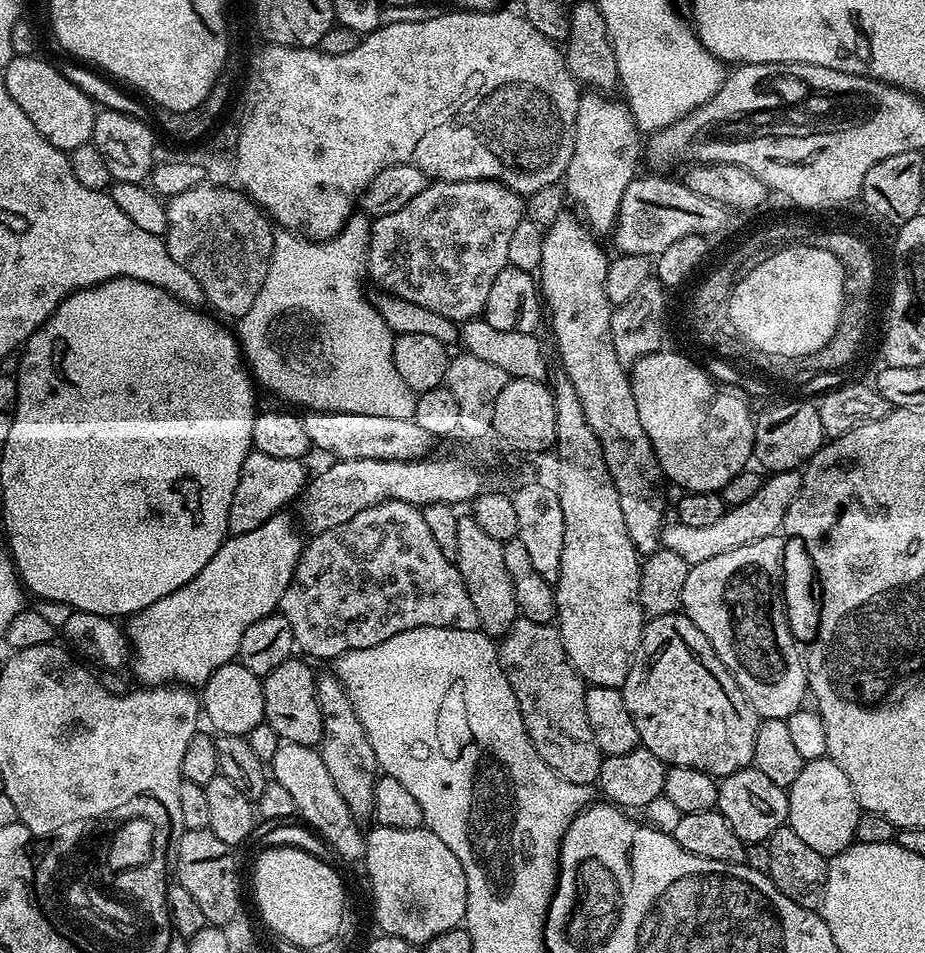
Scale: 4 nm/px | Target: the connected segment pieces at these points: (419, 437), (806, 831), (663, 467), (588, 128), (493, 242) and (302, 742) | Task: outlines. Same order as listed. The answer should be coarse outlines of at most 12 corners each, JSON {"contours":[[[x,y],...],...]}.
{"contours":[[[308,410],[312,448],[336,460],[419,460],[415,419]],[[807,761],[787,793],[787,827],[831,858],[854,843],[850,778]],[[676,350],[631,365],[661,473],[720,492],[753,459],[749,405]],[[581,95],[562,177],[596,234],[615,229],[642,136],[630,108]],[[429,183],[373,219],[367,275],[475,320],[525,197]],[[303,659],[264,681],[264,718],[281,741],[322,738],[317,673]]]}

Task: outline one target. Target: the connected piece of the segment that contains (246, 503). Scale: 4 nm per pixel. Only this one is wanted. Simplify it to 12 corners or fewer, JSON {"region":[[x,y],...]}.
{"region":[[255,450],[242,462],[229,533],[258,530],[299,497],[304,460]]}

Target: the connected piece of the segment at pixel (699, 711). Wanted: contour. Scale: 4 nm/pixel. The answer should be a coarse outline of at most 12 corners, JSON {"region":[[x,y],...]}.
{"region":[[645,623],[622,691],[665,766],[752,764],[761,719],[706,634]]}

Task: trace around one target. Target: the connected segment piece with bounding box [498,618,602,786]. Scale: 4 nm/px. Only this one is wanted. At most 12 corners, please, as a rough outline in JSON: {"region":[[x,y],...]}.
{"region":[[518,618],[498,655],[534,750],[595,785],[602,753],[559,627]]}

